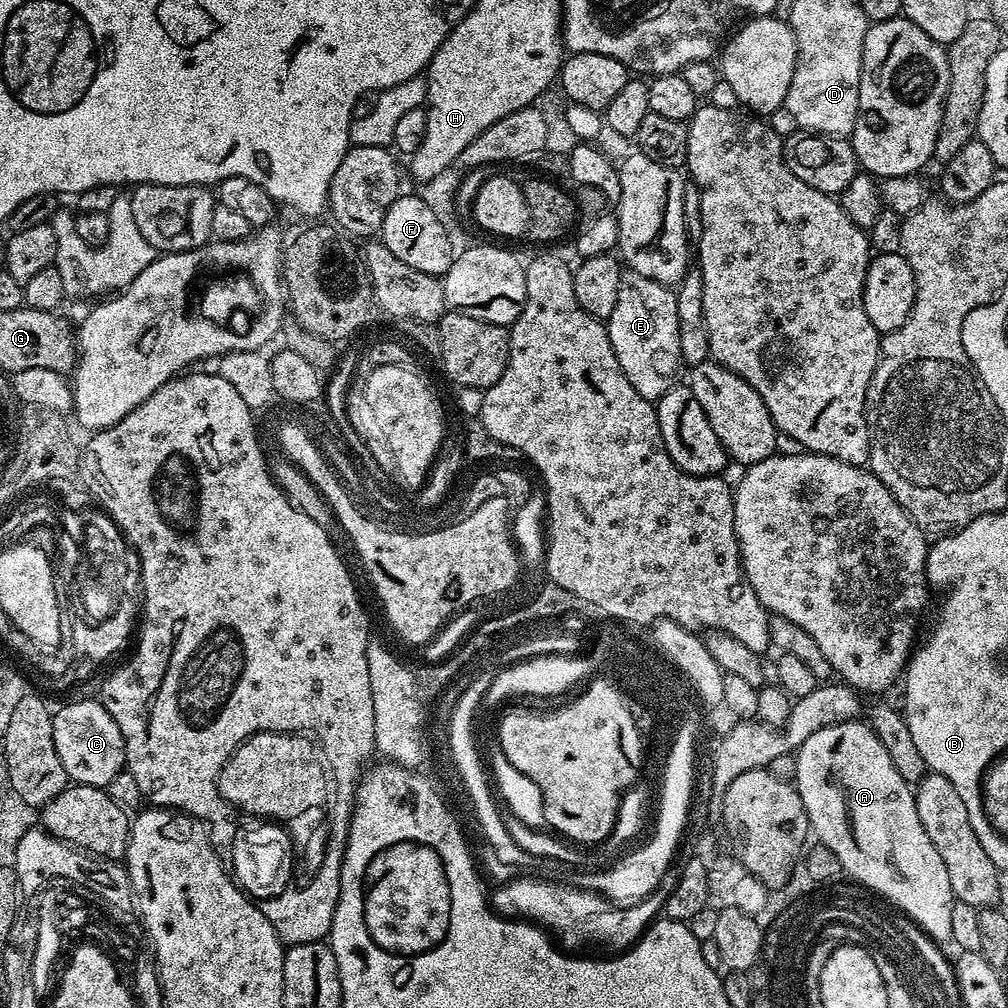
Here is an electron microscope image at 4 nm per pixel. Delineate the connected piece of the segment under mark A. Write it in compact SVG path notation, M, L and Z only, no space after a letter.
M845 720L842 724L831 724L822 730L818 730L814 734L810 734L808 738L802 741L800 747L794 752L794 787L796 795L800 797L800 804L804 808L804 812L808 815L808 827L814 833L815 839L819 843L824 844L837 855L841 869L845 873L849 872L851 879L855 883L870 890L873 888L880 896L885 896L892 904L897 904L899 911L904 916L911 918L920 926L936 942L951 941L952 931L950 930L950 914L954 897L952 894L952 883L950 882L950 874L946 874L946 862L942 862L942 854L938 854L938 850L934 846L934 842L930 842L930 838L926 834L926 830L922 826L918 818L916 810L916 801L914 799L913 789L910 787L909 781L904 780L898 774L898 770L894 770L894 766L888 763L888 755L886 754L886 746L882 746L882 742L872 731L867 723L857 722L856 720Z

